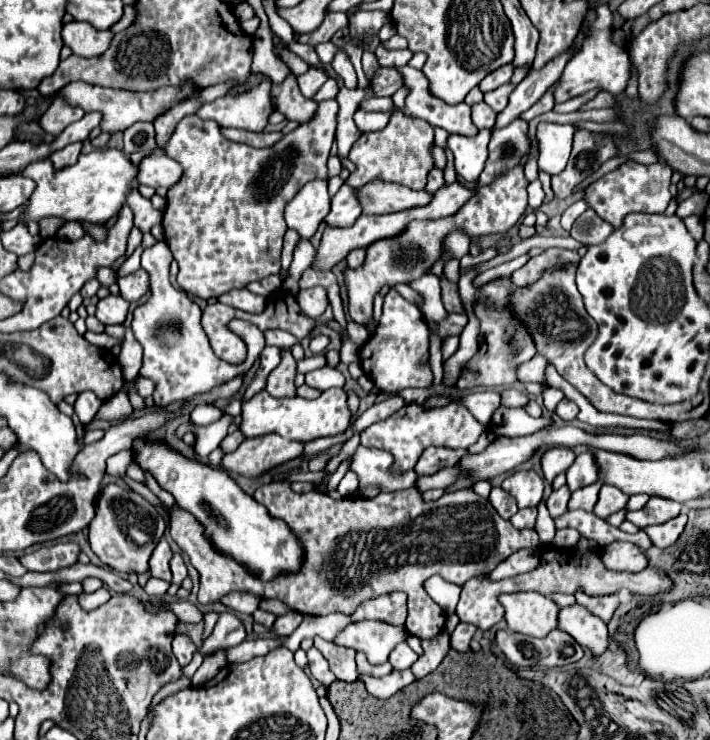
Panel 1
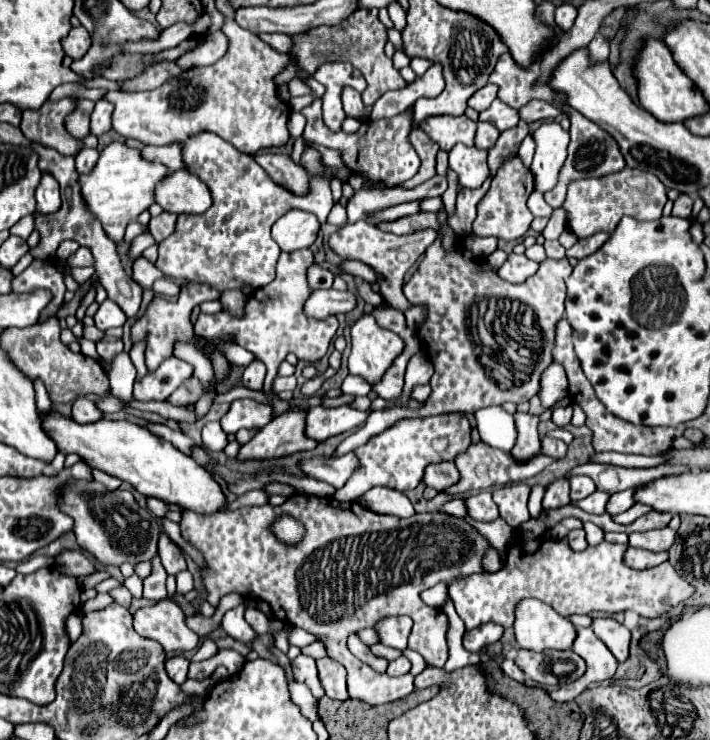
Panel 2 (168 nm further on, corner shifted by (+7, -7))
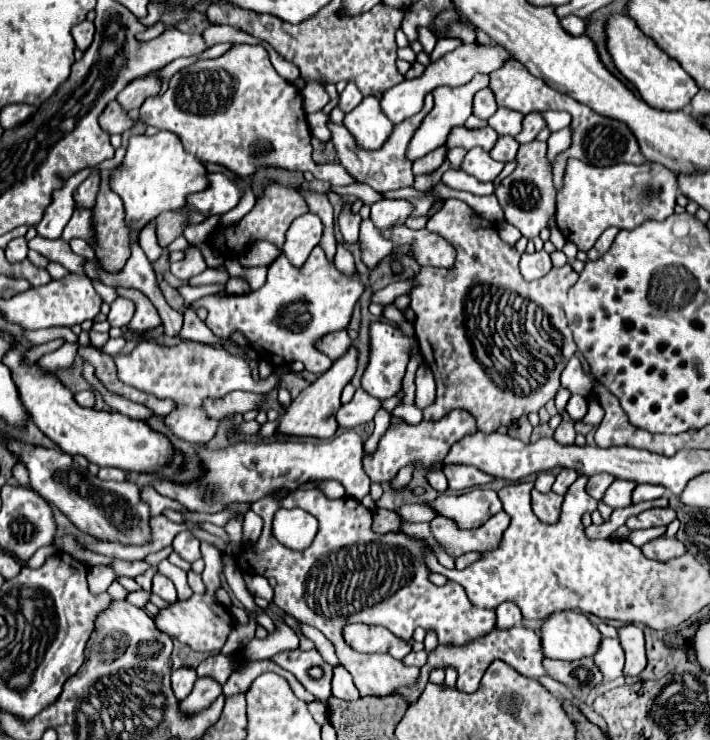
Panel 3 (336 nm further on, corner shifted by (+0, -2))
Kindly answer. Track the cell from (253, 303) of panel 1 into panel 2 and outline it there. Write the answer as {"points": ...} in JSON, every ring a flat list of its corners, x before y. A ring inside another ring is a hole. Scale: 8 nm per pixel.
{"points":[[228,289,226,293,222,293,220,297,222,301,222,309,228,311,228,313,234,313,234,315,242,315,244,313,244,303,246,303,246,295,238,289]]}

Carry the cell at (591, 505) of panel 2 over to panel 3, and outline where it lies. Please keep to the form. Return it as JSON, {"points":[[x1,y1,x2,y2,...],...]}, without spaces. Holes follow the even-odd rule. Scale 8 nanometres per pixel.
{"points":[[615,480,603,494,601,502,605,502,611,508,625,508,631,504,629,494,633,492,633,488,635,484,629,484,629,480]]}

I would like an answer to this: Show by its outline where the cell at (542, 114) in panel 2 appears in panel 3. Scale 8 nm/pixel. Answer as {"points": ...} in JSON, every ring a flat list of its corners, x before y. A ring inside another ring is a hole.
{"points":[[529,112,523,120,523,132,515,136,515,140,519,144,527,144,527,142,533,142,535,136,545,128,545,120,541,118,541,112]]}

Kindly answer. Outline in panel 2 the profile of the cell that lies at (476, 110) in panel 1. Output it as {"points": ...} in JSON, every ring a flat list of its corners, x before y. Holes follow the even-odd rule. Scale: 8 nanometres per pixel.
{"points":[[478,121,476,147,478,147,478,149,484,149,484,151,488,151,490,147,494,147,494,143,496,143,498,135,500,135,500,131,498,131,494,125,490,125,490,123,480,123,480,121]]}

